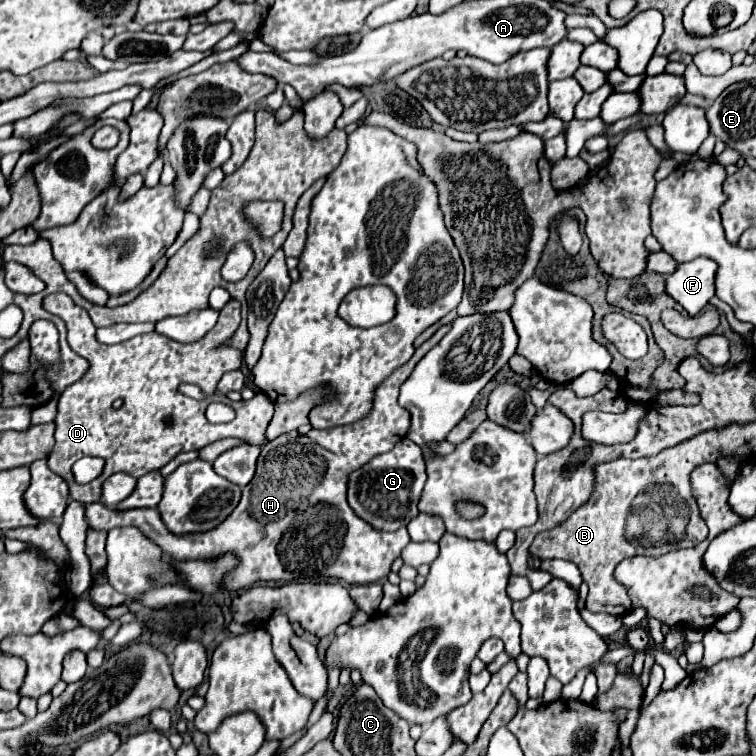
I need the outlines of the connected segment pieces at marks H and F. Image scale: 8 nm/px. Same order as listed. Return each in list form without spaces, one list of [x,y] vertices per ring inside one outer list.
[[[453,324],[441,326],[423,346],[419,346],[415,350],[415,354],[411,356],[409,362],[405,362],[395,372],[391,372],[375,388],[373,408],[365,418],[361,418],[353,424],[339,426],[339,428],[327,428],[327,430],[313,428],[307,434],[299,434],[297,430],[293,430],[293,432],[281,434],[275,440],[267,442],[261,448],[261,454],[257,460],[257,472],[255,472],[251,484],[247,484],[243,488],[241,502],[231,512],[231,516],[217,528],[213,528],[209,532],[201,532],[201,534],[175,536],[165,528],[157,508],[131,508],[131,510],[121,512],[117,508],[105,506],[101,502],[87,504],[85,516],[87,516],[89,526],[95,530],[111,530],[115,526],[121,526],[121,528],[135,526],[143,532],[143,536],[147,536],[151,542],[155,542],[163,550],[163,554],[169,556],[171,560],[211,560],[225,552],[235,552],[235,556],[241,560],[241,564],[227,576],[225,590],[241,590],[241,588],[249,588],[257,582],[271,582],[271,580],[273,582],[305,582],[313,576],[337,578],[337,580],[345,580],[347,584],[385,582],[393,560],[399,558],[401,550],[411,542],[411,538],[405,528],[399,528],[395,532],[381,532],[353,514],[353,510],[347,504],[349,474],[355,472],[359,466],[367,464],[369,460],[373,460],[375,456],[391,450],[399,440],[403,440],[407,436],[409,426],[411,426],[411,416],[405,408],[401,408],[397,404],[399,386],[409,378],[415,364],[419,362],[419,356],[423,356],[423,352],[429,352],[451,330],[451,326]]]
[[[695,258],[679,264],[679,268],[667,278],[667,294],[673,296],[689,316],[699,314],[715,296],[715,266],[709,258]]]

